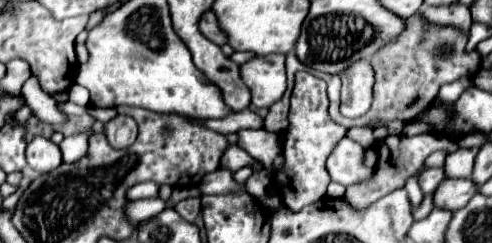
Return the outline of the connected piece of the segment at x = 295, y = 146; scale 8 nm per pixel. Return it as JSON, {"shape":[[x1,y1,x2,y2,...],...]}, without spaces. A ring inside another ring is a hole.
{"shape":[[297,72,295,88,291,96,289,126,285,130,283,142,283,168,273,176,273,190,283,198,283,204,291,210,301,210,303,206,321,200,325,196,329,174,325,172,325,160,329,152,337,146,337,140,345,136,345,128,335,124,327,112,327,84,321,78,315,78,307,72]]}

